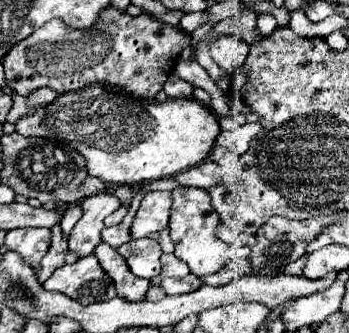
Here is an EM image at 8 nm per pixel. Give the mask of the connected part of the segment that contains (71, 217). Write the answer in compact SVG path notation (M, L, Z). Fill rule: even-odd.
M70 205L70 207L64 211L64 217L62 217L60 225L62 225L62 233L64 233L66 237L70 235L72 227L78 223L80 217L82 217L82 207L80 207L80 205Z

